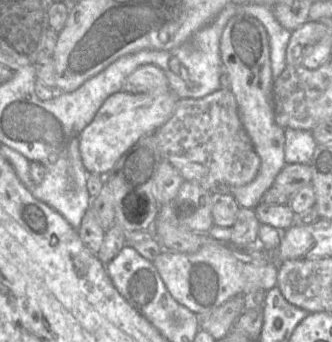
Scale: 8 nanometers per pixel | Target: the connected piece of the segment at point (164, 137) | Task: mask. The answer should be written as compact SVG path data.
M222 88L199 99L179 99L169 120L153 133L163 161L168 161L185 181L196 182L210 192L219 187L246 185L260 168L260 158L240 121L236 98L230 89Z

